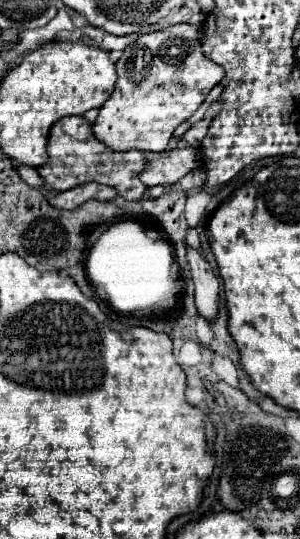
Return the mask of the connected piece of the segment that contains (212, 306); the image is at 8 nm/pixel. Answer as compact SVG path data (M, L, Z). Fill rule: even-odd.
M187 246L187 262L191 280L195 284L195 302L197 310L205 320L213 320L217 316L219 306L219 282L213 274L209 262L201 256L199 250Z

